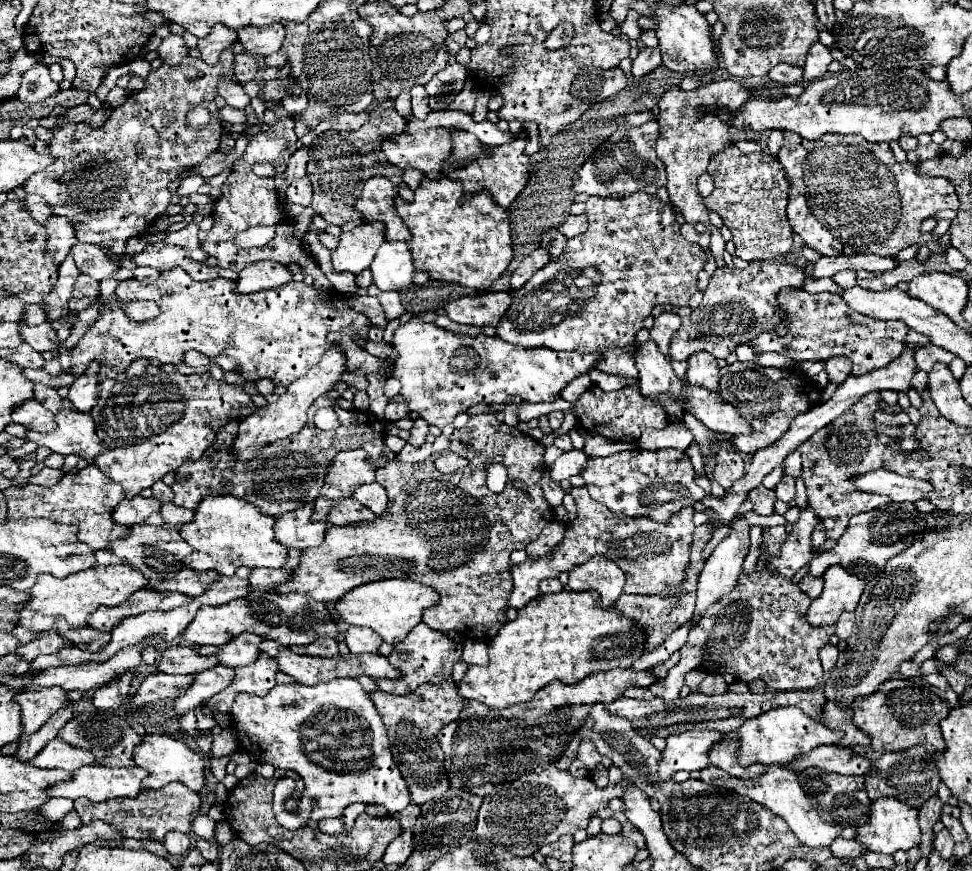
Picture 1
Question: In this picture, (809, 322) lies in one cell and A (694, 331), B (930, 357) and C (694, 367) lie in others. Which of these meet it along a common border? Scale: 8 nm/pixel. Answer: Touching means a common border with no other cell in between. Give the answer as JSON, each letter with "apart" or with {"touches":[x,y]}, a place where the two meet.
{"A":{"touches":[781,313]},"B":{"touches":[922,345]},"C":"apart"}

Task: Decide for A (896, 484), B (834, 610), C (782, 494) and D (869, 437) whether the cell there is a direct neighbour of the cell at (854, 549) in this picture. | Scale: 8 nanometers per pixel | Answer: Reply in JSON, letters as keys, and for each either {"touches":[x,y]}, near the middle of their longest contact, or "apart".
{"A":{"touches":[903,502]},"B":{"touches":[847,571]},"C":"apart","D":{"touches":[861,513]}}

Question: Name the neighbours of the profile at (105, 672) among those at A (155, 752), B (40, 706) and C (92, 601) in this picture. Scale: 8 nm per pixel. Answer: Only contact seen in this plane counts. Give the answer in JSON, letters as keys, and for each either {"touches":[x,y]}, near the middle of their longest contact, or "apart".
{"A":"apart","B":{"touches":[49,686]},"C":"apart"}

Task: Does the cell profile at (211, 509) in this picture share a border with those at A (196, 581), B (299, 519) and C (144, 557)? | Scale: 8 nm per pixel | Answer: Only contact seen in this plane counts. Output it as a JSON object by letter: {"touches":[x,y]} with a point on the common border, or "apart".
{"A":{"touches":[203,570]},"B":{"touches":[275,536]},"C":{"touches":[187,543]}}

